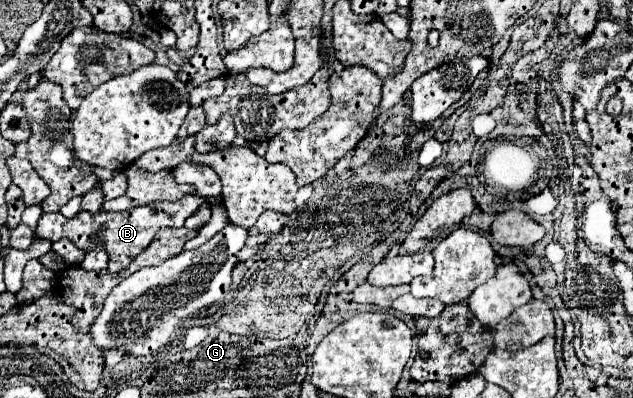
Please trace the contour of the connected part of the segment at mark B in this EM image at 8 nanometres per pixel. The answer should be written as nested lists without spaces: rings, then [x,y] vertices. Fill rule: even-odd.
[[[185,196],[183,200],[177,202],[157,202],[157,204],[147,204],[147,206],[139,206],[139,208],[131,208],[127,212],[99,212],[99,214],[89,214],[89,212],[79,212],[75,218],[67,219],[61,212],[53,212],[53,214],[41,214],[37,228],[35,228],[35,236],[37,238],[45,238],[49,242],[57,242],[62,238],[69,238],[71,242],[75,242],[75,246],[87,250],[91,248],[91,244],[95,244],[95,234],[97,240],[103,240],[103,244],[107,244],[107,252],[109,252],[109,272],[119,272],[123,270],[133,258],[137,258],[153,240],[153,236],[161,230],[161,228],[181,228],[185,224],[185,220],[199,208],[199,204],[205,198],[201,196]]]

